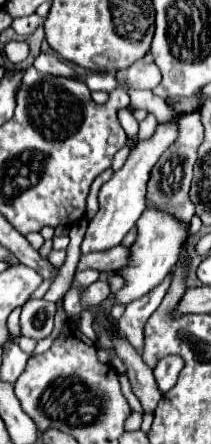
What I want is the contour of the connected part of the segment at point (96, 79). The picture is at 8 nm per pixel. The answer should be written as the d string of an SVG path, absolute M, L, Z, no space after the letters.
M92 73L90 77L86 77L86 85L88 85L92 91L98 91L98 89L112 91L114 85L116 85L116 79L114 79L114 75L110 75L110 73Z

